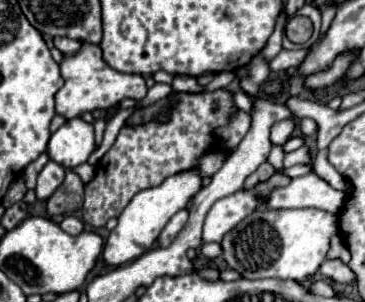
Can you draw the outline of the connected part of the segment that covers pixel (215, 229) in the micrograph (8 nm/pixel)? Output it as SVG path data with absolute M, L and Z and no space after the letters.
M273 174L271 180L265 184L259 184L255 190L239 190L231 196L225 196L213 204L209 210L205 224L203 224L203 242L221 242L225 232L235 228L249 212L255 210L255 206L269 194L271 188L285 186L289 182L283 174Z

